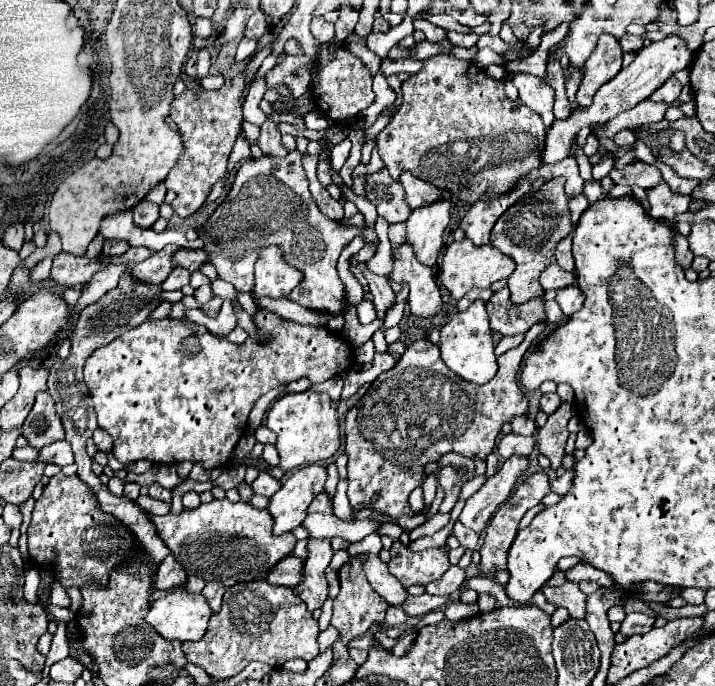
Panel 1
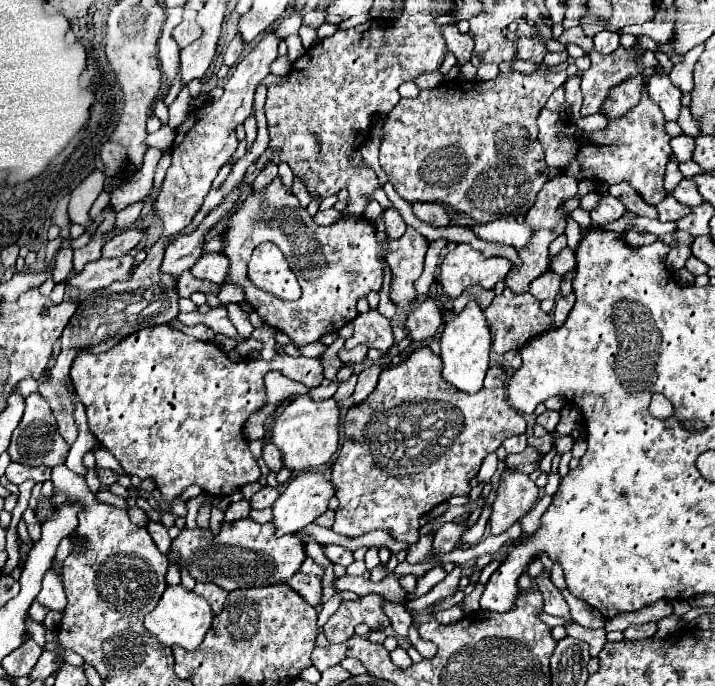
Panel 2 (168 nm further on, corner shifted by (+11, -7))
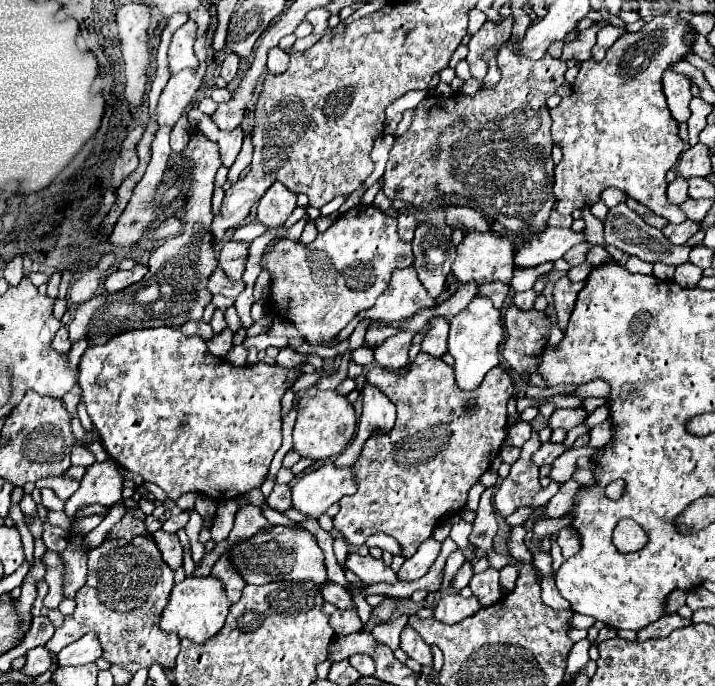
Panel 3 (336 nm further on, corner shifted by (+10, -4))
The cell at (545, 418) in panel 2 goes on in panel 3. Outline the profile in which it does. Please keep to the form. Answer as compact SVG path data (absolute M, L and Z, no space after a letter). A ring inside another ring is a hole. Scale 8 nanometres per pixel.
M577 408L577 410L555 410L551 420L549 420L549 426L555 430L555 428L565 428L565 430L571 430L579 424L585 422L589 414L583 410L583 408Z

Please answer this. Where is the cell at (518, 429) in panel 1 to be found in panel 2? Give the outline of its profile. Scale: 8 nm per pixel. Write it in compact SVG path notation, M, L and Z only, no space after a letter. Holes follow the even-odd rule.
M524 433L512 435L512 437L508 437L508 439L504 441L506 453L520 453L520 451L524 451L524 447L526 447L526 435L524 435Z

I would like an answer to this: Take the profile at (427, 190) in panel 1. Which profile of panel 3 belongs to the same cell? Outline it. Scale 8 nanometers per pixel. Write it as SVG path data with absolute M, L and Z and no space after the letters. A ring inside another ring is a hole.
M449 206L449 210L445 210L447 214L447 222L451 228L463 228L463 230L479 230L479 232L489 232L491 226L489 222L483 218L483 214L479 214L473 208L467 206Z

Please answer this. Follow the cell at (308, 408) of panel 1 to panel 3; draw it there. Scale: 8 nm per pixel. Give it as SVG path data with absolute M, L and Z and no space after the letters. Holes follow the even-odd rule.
M313 388L313 398L309 398L309 390L297 402L297 422L293 430L293 450L297 450L303 458L327 460L345 450L355 434L355 410L351 402L339 394L337 390L317 390Z

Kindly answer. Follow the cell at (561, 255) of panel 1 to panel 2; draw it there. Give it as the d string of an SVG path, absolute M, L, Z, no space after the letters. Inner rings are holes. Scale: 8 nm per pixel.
M570 247L562 249L562 251L560 251L558 255L554 255L552 261L550 261L550 269L556 271L556 273L560 273L560 275L572 273L574 267L576 267L576 257L574 257L574 251L572 251Z

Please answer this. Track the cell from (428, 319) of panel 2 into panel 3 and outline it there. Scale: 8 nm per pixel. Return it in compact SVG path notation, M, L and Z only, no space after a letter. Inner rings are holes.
M441 316L433 318L431 330L425 334L421 350L431 354L433 358L441 358L447 352L447 332L449 332L449 322Z

